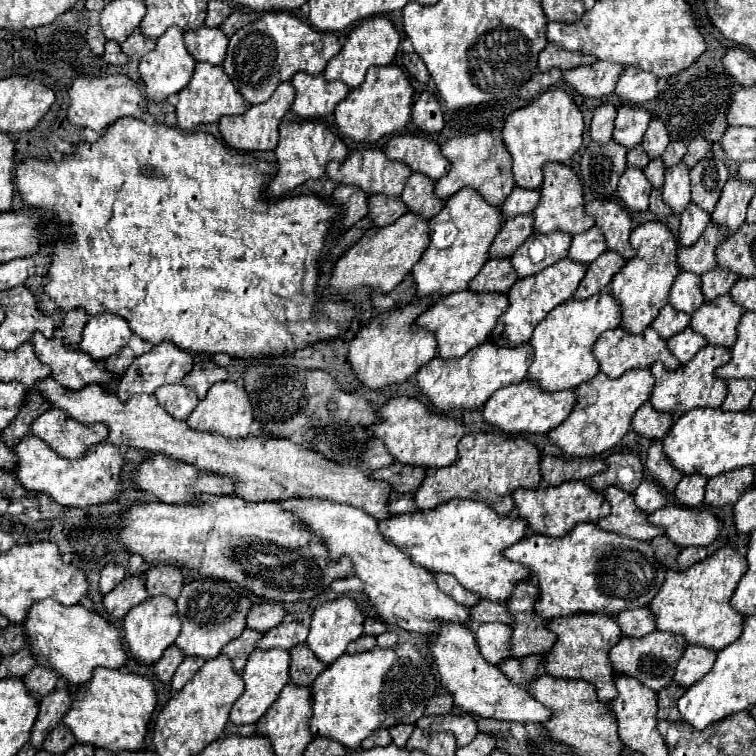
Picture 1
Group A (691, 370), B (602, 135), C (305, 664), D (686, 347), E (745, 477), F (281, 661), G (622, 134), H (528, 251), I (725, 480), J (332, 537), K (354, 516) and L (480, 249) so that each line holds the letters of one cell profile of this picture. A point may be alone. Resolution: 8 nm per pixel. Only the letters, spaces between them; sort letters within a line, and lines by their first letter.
A
B
C
D
E I
F
G
H
J K
L

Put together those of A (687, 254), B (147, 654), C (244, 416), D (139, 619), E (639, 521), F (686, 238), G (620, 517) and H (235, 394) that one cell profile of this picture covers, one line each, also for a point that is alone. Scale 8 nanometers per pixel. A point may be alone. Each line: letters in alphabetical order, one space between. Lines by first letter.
A
B D
C H
E G
F

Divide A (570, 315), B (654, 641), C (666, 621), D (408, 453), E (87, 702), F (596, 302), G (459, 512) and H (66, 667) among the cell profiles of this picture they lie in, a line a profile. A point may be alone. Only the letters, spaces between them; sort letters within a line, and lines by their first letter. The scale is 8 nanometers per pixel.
A F
B
C
D
E
G
H

